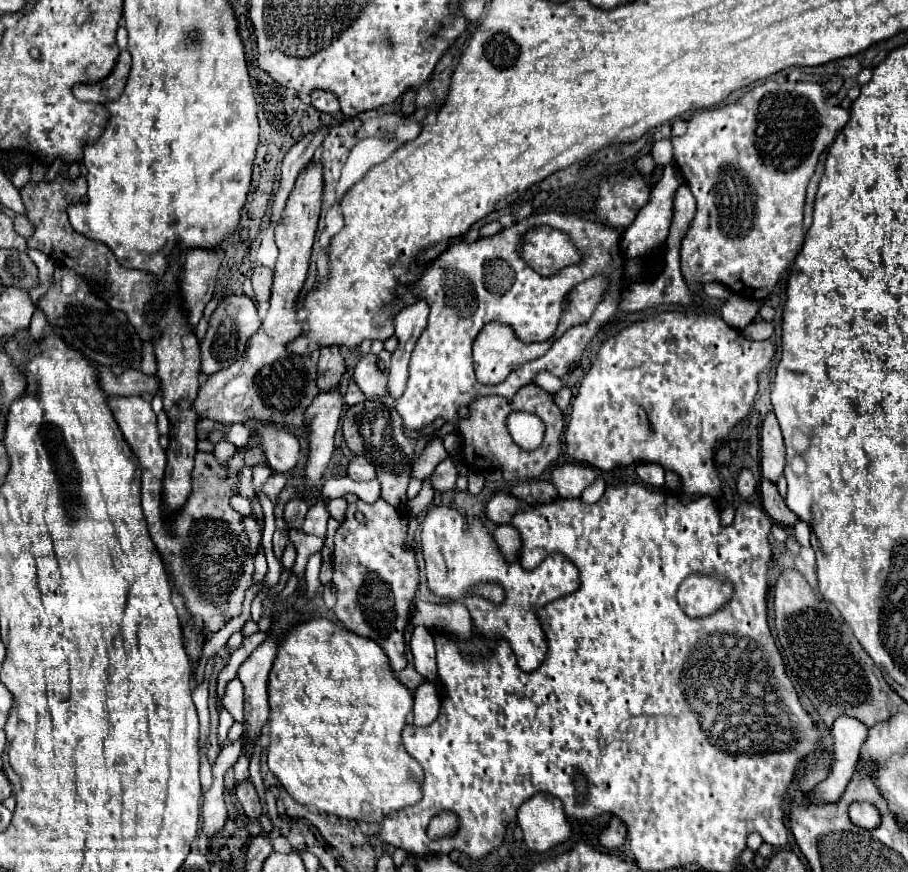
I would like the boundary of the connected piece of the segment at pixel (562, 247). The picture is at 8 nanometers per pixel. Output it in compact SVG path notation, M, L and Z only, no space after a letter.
M539 225L521 239L521 259L539 275L549 277L559 269L577 263L579 251L567 233Z

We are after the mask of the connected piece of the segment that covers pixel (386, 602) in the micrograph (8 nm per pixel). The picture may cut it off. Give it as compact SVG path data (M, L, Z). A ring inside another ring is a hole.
M379 497L375 503L365 503L357 499L347 507L347 517L335 533L335 551L333 551L333 585L337 589L337 605L333 607L333 613L349 631L379 643L381 649L387 653L393 671L401 671L407 665L403 631L409 623L411 607L415 603L419 587L419 567L415 549L409 549L405 541L407 541L407 515L401 509L387 505L383 497ZM355 511L361 511L365 515L363 523L355 519Z

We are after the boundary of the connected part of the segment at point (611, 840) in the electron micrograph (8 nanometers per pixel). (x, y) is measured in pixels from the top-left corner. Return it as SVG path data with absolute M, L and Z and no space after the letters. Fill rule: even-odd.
M613 817L609 827L601 833L599 837L601 845L607 847L607 849L613 849L613 847L621 847L625 841L627 841L627 827L625 823L619 819L619 817Z

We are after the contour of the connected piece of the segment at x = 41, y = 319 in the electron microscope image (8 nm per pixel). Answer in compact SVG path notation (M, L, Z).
M35 309L33 319L31 319L31 337L33 337L33 339L41 339L45 325L47 325L45 313L41 313L41 309Z

